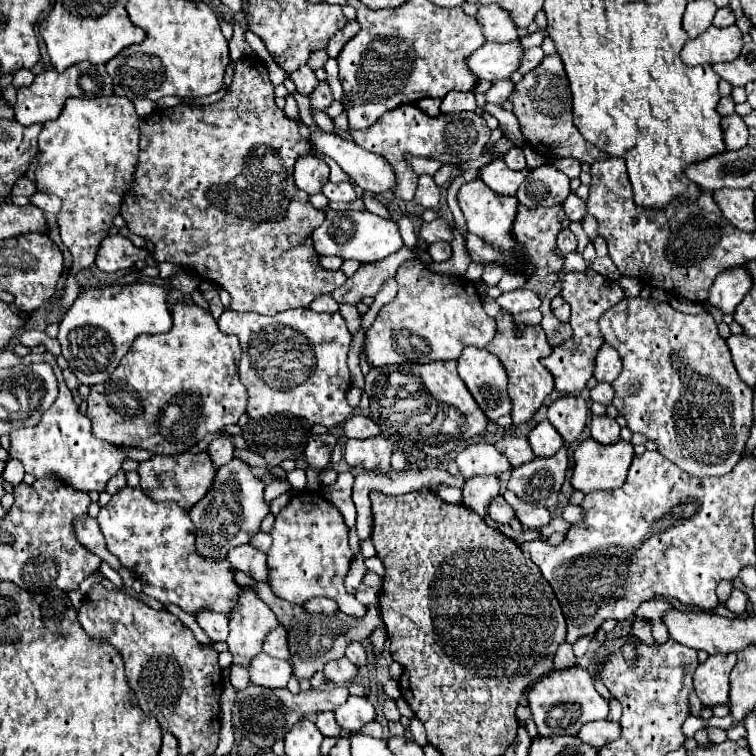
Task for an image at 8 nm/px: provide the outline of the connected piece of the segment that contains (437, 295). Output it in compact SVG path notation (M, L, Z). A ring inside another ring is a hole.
M415 260L399 266L395 280L399 284L395 300L379 310L365 334L365 356L371 368L403 362L457 360L465 346L485 348L495 338L495 318L485 314L481 296L467 278L435 274Z

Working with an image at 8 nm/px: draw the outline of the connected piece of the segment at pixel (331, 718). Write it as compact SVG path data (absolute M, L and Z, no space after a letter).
M321 712L315 724L323 732L323 736L341 736L341 728L335 722L335 714L333 712Z

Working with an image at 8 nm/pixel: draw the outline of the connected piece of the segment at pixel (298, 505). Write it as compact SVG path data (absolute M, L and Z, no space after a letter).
M297 492L289 504L275 516L271 530L273 546L267 552L269 584L271 590L291 602L305 604L309 598L325 596L339 604L339 610L349 616L363 616L365 606L357 602L343 586L343 578L349 572L353 552L347 542L347 526L341 512L327 502L319 492Z

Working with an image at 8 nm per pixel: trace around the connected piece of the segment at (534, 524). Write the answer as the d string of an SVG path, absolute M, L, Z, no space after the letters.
M509 490L503 494L505 502L509 506L513 506L513 510L517 512L517 518L519 522L525 526L525 528L531 528L531 530L541 530L543 526L547 526L551 522L551 514L543 508L543 506L531 506L523 500L519 500L515 494L511 494Z

